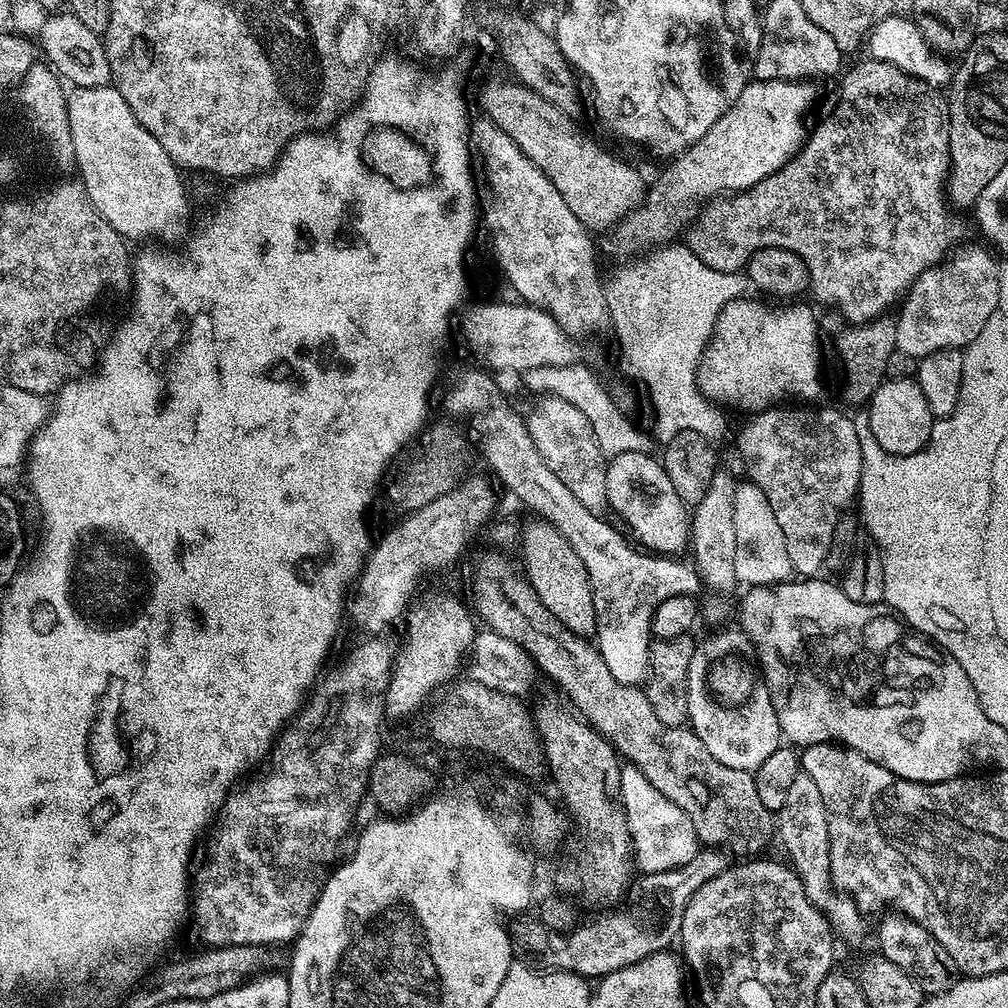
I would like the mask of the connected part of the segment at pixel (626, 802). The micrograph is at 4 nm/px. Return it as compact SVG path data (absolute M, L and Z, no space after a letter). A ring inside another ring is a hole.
M621 763L618 799L630 830L634 864L641 873L680 868L696 856L698 841L694 826L690 826L690 818L686 818L686 814L682 814L682 810L678 810L678 806L674 806L674 802L670 802L666 794L654 790L654 786L650 786L646 774L642 774L638 766Z

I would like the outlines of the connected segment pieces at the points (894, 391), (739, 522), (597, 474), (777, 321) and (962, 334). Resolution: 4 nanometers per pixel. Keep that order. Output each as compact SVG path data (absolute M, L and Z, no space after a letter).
M885 378L874 390L872 399L866 405L870 430L882 450L886 450L890 456L909 456L927 446L928 439L932 433L934 417L930 405L926 402L926 394L922 394L922 386L918 386L916 379L890 380Z
M751 482L737 483L733 494L734 531L737 549L734 571L737 581L744 586L783 584L793 579L792 563L786 554L786 538L782 538L782 526L766 502L766 494Z
M552 395L537 399L532 413L527 413L528 433L546 466L562 478L562 482L570 489L570 494L586 506L586 510L600 514L608 508L608 465L606 457L599 449L590 422L585 415L569 402Z
M741 298L738 300L732 300L730 301L726 306L722 306L722 310L718 314L718 318L716 319L716 325L714 326L714 330L712 331L712 339L709 340L708 344L704 347L704 352L700 355L700 361L698 362L698 366L696 367L696 389L701 393L701 395L704 396L705 400L711 401L713 404L719 406L721 409L729 410L728 408L737 408L740 412L748 412L744 414L755 414L757 412L767 412L769 408L774 408L780 405L783 405L785 402L791 401L788 400L793 396L793 401L796 402L804 402L800 400L816 400L819 398L820 395L824 392L824 384L822 381L820 381L820 328L818 325L816 325L816 316L814 313L811 312L808 308L803 308L802 305L800 305L800 302L793 303L791 306L793 308L788 308L785 310L785 312L775 312L772 308L767 308L766 305L763 304L765 301L763 299L760 300L748 300L749 298Z
M968 248L954 256L923 272L903 297L900 317L894 320L896 351L919 358L934 354L934 350L963 350L990 322L990 314L998 306L998 260L984 248Z

